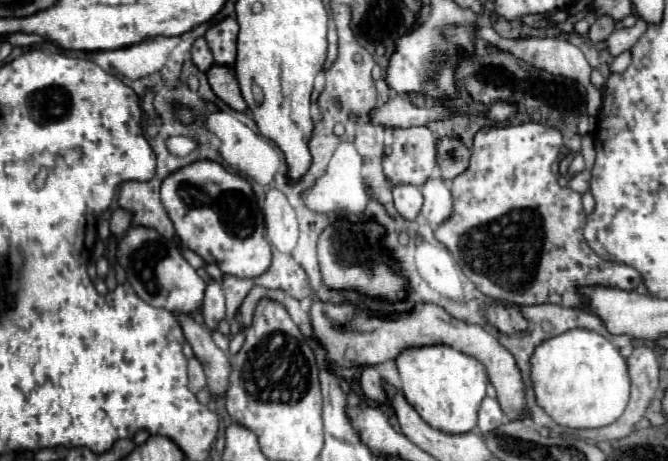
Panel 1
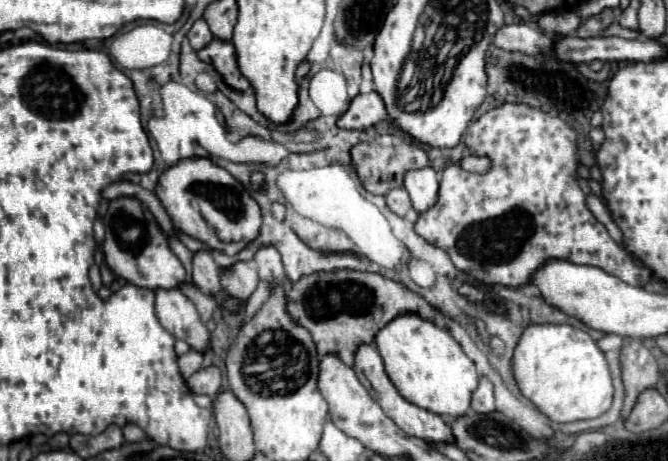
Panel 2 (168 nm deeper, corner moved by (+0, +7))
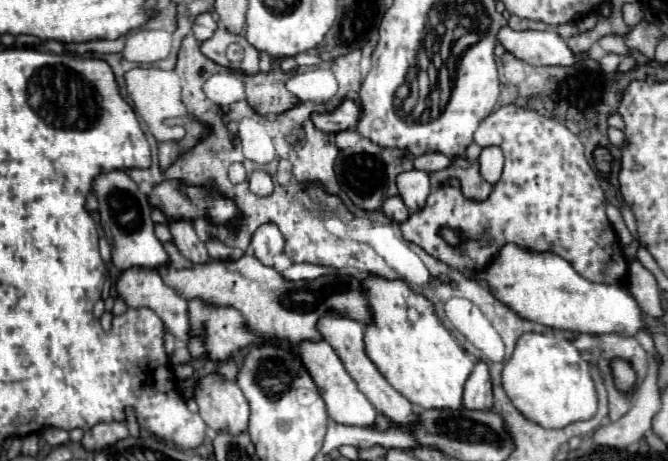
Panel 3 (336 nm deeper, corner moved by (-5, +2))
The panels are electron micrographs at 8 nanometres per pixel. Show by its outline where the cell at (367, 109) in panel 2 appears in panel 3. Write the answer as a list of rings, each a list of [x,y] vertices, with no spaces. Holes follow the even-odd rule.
[[[342,100],[342,104],[332,112],[312,112],[310,114],[312,124],[326,134],[336,134],[340,130],[354,128],[358,118],[360,118],[360,106],[352,100]]]

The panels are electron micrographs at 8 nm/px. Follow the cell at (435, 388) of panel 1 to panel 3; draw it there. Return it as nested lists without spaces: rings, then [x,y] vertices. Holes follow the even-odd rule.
[[[368,276],[362,280],[362,288],[368,296],[368,306],[372,308],[372,322],[364,326],[364,350],[376,368],[380,368],[380,374],[392,384],[392,388],[396,388],[404,398],[412,400],[412,404],[418,408],[462,408],[464,382],[468,380],[474,362],[458,346],[454,334],[440,322],[434,304],[426,296],[414,292],[404,280]]]

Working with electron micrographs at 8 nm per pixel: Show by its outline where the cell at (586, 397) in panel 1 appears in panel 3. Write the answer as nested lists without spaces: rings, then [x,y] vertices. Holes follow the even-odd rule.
[[[524,334],[518,338],[514,354],[504,364],[502,370],[502,388],[506,390],[508,398],[528,420],[540,424],[542,428],[564,428],[578,420],[590,420],[596,414],[596,390],[590,378],[590,366],[582,360],[580,352],[572,346],[566,338],[556,338],[554,334]]]

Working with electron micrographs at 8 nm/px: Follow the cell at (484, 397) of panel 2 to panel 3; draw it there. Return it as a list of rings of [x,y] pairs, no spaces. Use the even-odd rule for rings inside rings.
[[[476,362],[470,378],[464,384],[462,406],[470,410],[492,410],[492,384],[486,362]]]

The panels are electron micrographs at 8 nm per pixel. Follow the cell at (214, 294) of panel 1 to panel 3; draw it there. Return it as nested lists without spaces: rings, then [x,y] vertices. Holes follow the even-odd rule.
[[[168,220],[168,228],[172,234],[174,244],[178,246],[178,250],[192,262],[196,264],[204,264],[210,260],[204,242],[200,242],[200,238],[196,236],[192,222],[188,220]]]

